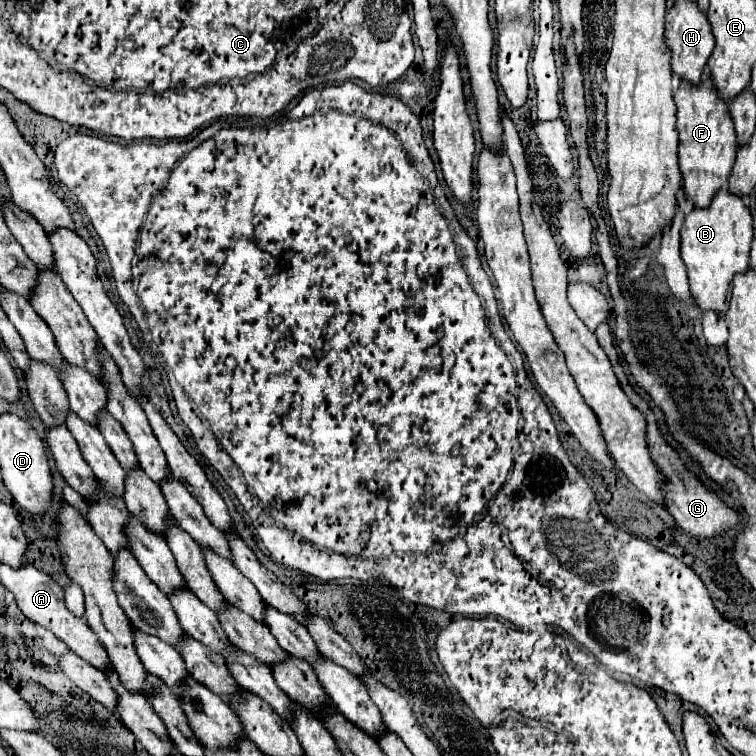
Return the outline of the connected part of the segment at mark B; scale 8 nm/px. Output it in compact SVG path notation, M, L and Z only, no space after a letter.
M718 190L708 208L694 208L686 214L680 236L682 236L682 260L688 268L690 292L702 310L716 310L724 314L726 294L736 272L748 268L748 252L752 242L752 214L744 204L742 196L730 190Z

